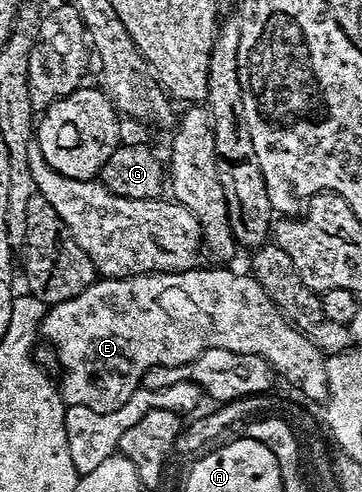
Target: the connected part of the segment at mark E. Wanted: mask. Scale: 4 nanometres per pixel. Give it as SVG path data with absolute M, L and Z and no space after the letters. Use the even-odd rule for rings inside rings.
M195 267L186 269L183 273L141 273L135 277L107 277L105 279L95 279L80 295L68 299L59 305L51 305L46 312L46 318L43 319L40 326L40 333L47 337L54 344L54 349L58 352L58 361L62 364L62 381L60 380L60 392L63 402L67 406L79 405L80 407L92 407L92 411L107 413L116 411L116 407L124 407L128 399L140 388L146 380L146 373L149 369L155 369L158 365L168 365L171 367L186 367L190 362L198 360L204 351L209 349L223 349L233 353L243 353L244 355L256 355L264 358L269 363L275 374L287 377L304 396L310 401L325 402L330 395L330 383L328 381L328 371L326 370L327 358L323 350L315 345L303 330L297 325L291 325L282 312L278 309L278 304L260 287L260 283L249 272L233 273L230 267L218 267L222 269L202 269Z

